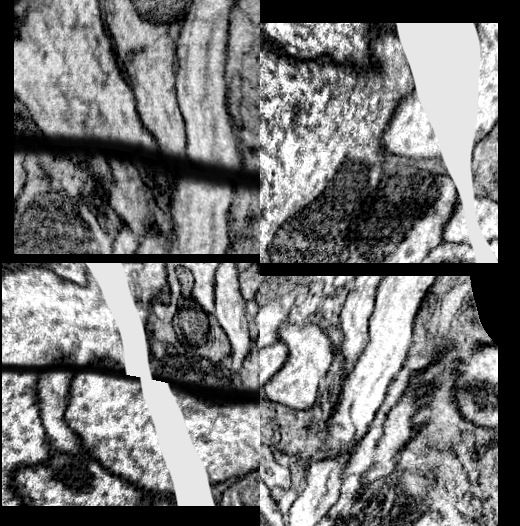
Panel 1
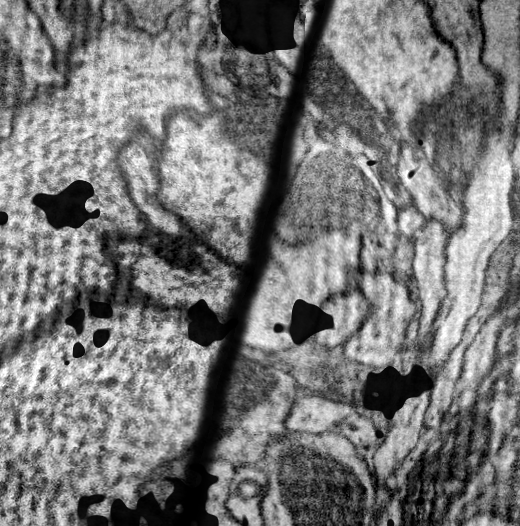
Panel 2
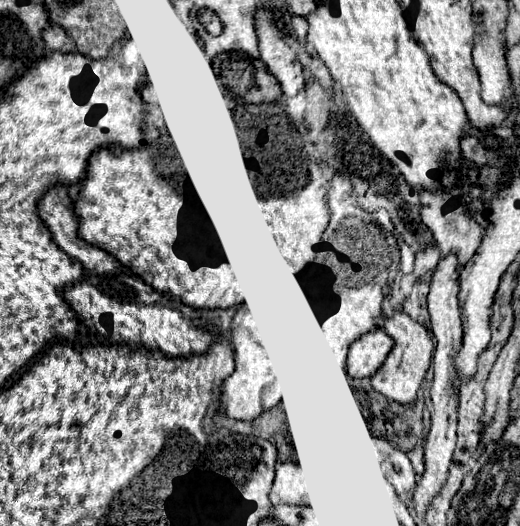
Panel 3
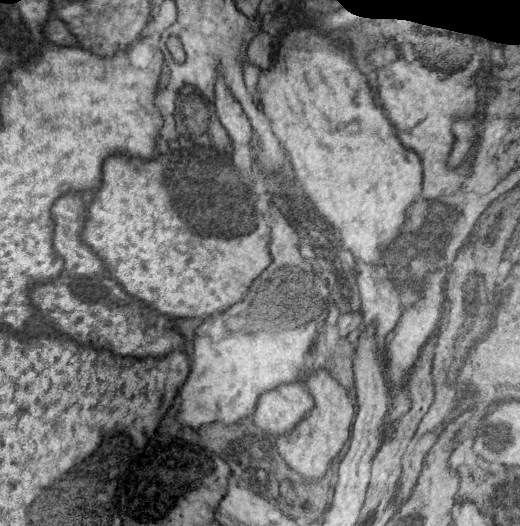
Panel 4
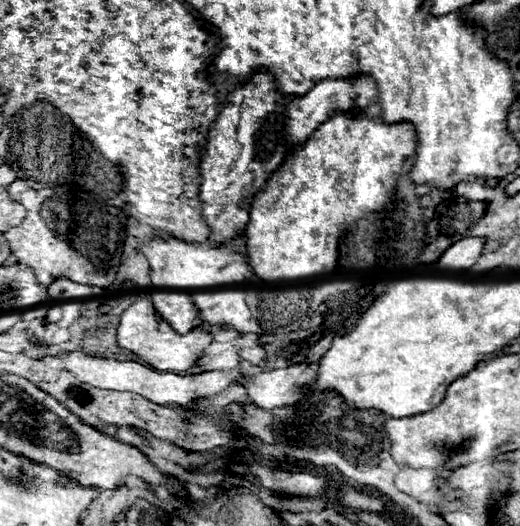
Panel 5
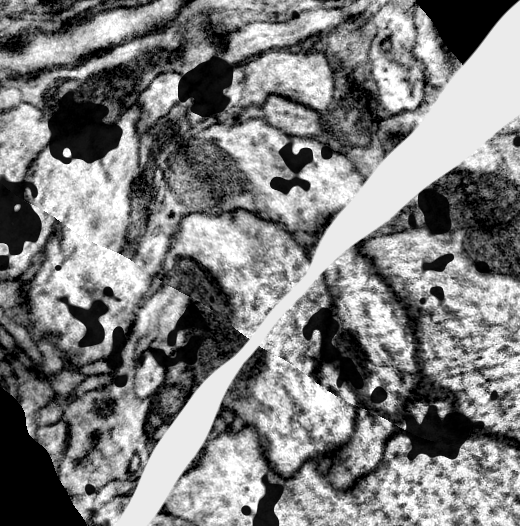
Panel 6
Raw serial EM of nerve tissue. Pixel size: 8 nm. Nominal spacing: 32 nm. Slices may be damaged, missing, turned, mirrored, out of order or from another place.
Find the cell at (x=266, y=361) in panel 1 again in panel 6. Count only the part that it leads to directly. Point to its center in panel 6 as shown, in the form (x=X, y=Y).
(x=282, y=111)

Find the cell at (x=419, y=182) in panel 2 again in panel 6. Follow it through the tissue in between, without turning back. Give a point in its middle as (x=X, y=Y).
(x=165, y=90)

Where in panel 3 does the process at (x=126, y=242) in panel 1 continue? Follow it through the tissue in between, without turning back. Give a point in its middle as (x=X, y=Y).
(x=426, y=261)

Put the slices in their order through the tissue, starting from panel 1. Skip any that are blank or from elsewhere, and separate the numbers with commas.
1, 2, 3, 4, 5, 6

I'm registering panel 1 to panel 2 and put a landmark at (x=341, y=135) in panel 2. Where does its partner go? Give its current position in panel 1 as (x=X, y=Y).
(x=60, y=168)

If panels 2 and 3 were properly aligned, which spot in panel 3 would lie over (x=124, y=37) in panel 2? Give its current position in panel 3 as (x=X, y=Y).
(x=62, y=65)

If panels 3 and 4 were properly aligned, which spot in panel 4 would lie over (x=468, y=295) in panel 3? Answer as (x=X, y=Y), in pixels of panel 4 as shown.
(x=391, y=361)

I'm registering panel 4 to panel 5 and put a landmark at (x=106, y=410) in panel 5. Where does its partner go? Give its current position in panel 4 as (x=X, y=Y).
(x=387, y=491)

